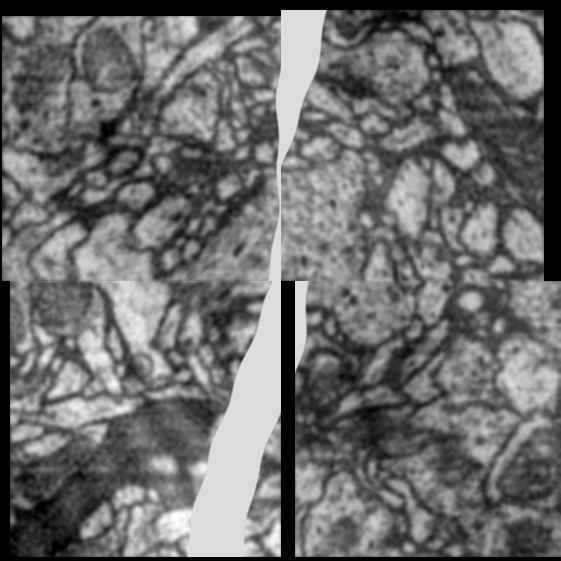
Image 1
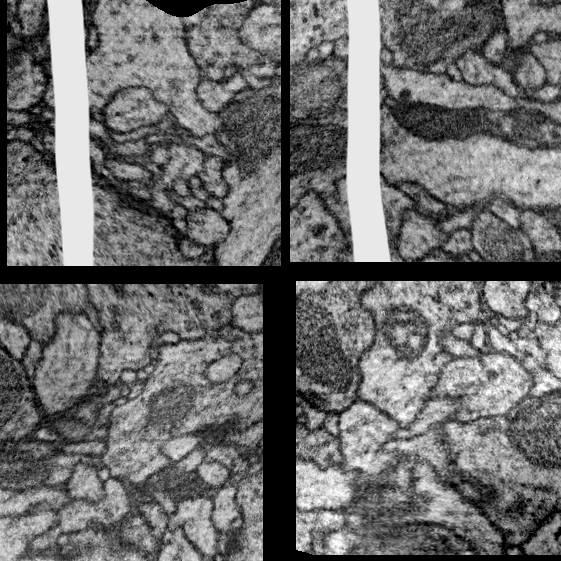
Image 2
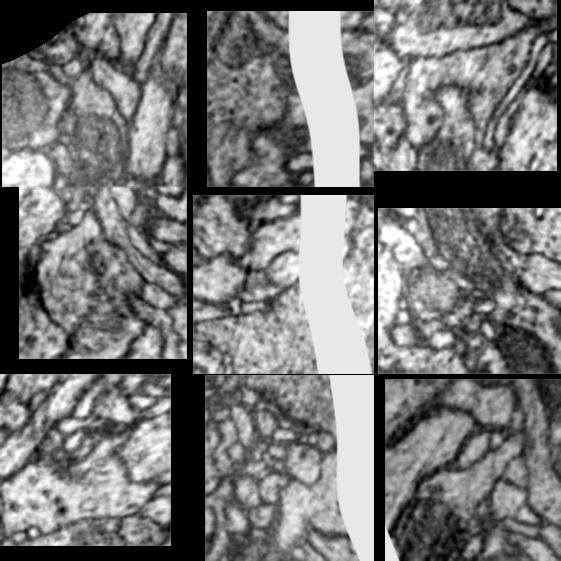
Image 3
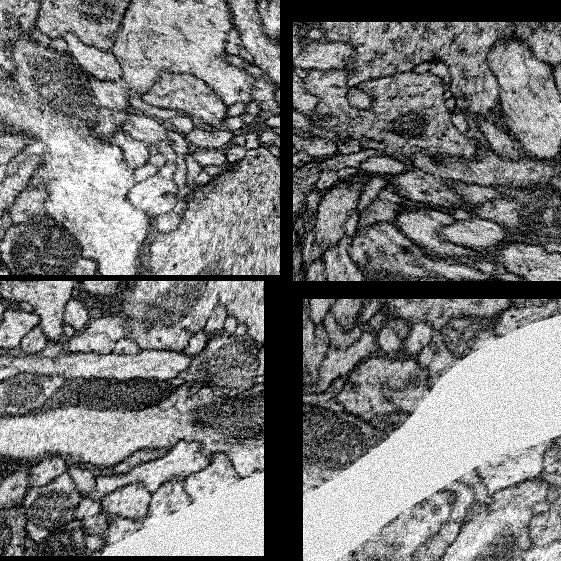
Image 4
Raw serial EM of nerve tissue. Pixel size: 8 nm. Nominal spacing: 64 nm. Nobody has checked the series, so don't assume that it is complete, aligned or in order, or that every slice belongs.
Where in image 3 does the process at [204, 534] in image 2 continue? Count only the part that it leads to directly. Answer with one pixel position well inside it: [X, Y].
[209, 283]

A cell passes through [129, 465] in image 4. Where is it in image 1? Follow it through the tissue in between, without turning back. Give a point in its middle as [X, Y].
[275, 485]

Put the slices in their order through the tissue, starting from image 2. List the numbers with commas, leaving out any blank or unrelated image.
2, 4, 3, 1

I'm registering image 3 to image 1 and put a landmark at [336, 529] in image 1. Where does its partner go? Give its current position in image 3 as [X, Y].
[552, 222]

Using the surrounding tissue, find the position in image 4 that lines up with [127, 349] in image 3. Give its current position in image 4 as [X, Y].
[326, 110]

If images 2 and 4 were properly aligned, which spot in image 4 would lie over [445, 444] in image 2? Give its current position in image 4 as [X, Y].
[459, 508]

